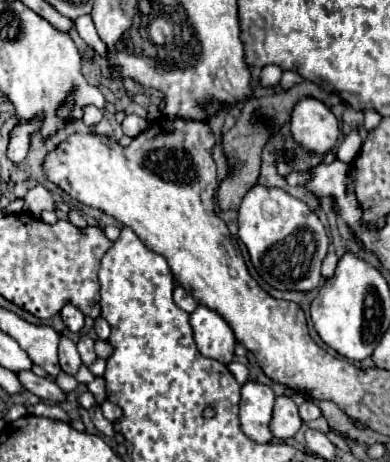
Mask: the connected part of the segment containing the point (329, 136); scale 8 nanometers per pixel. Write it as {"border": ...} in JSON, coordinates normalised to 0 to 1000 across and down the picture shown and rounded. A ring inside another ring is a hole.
{"border":[[[774,212],[744,260],[744,286],[759,312],[800,333],[836,333],[856,320],[872,277],[862,251],[805,212]]]}

